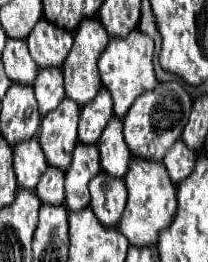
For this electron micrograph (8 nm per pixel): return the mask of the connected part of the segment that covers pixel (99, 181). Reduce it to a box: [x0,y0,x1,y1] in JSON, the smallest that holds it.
[90,173,126,227]

